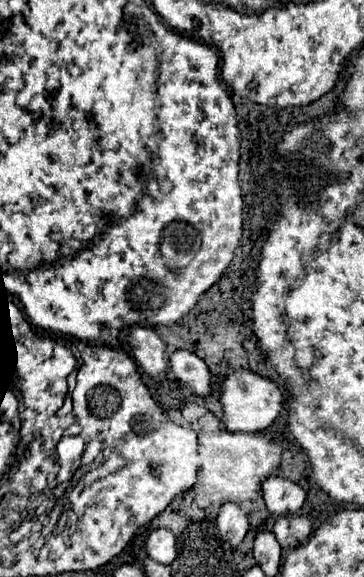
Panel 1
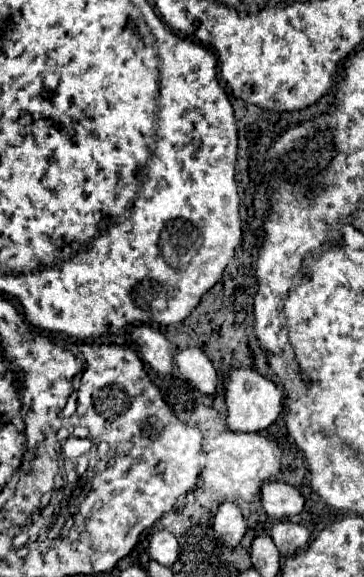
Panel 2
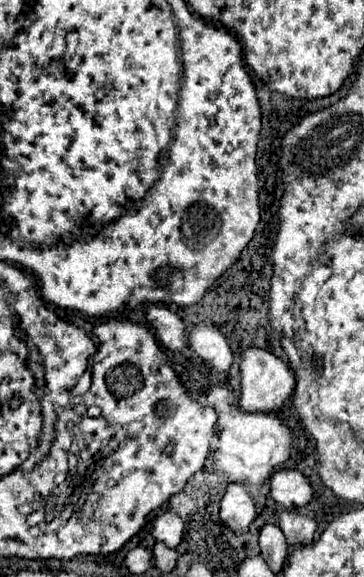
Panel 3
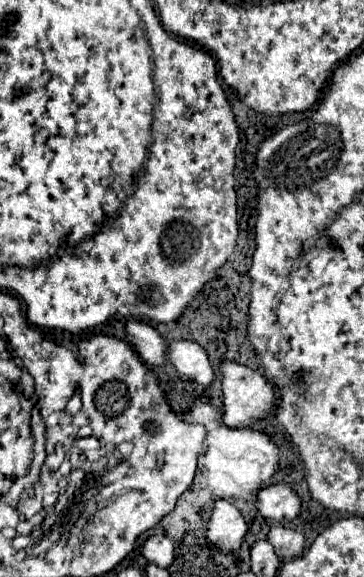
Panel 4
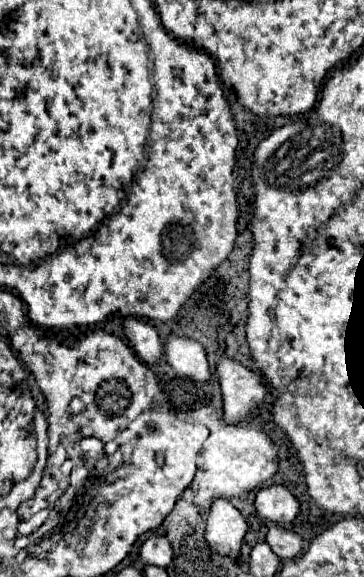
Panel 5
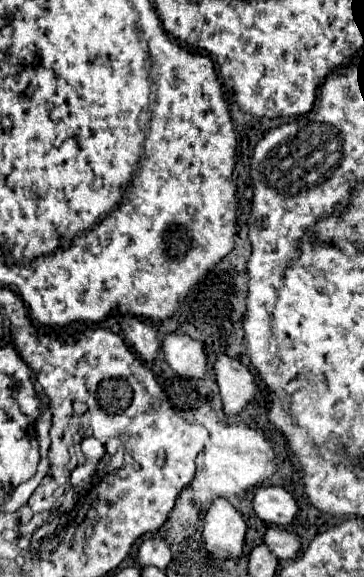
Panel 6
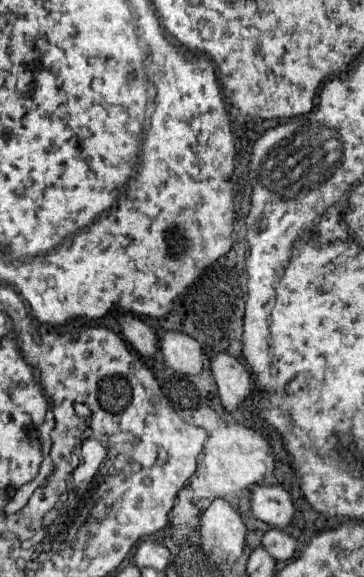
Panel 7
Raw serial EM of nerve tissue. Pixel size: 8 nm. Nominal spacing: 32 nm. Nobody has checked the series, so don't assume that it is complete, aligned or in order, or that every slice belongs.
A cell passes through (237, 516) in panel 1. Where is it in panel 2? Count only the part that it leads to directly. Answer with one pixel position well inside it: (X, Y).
(230, 525)

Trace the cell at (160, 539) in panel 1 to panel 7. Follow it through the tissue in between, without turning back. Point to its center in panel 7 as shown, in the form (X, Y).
(150, 555)

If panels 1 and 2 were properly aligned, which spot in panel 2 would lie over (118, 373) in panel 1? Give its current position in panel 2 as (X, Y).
(126, 375)

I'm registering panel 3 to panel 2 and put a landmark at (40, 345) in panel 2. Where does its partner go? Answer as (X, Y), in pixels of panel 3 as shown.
(54, 323)

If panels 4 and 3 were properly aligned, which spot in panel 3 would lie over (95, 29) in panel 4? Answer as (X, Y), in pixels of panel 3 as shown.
(118, 9)

